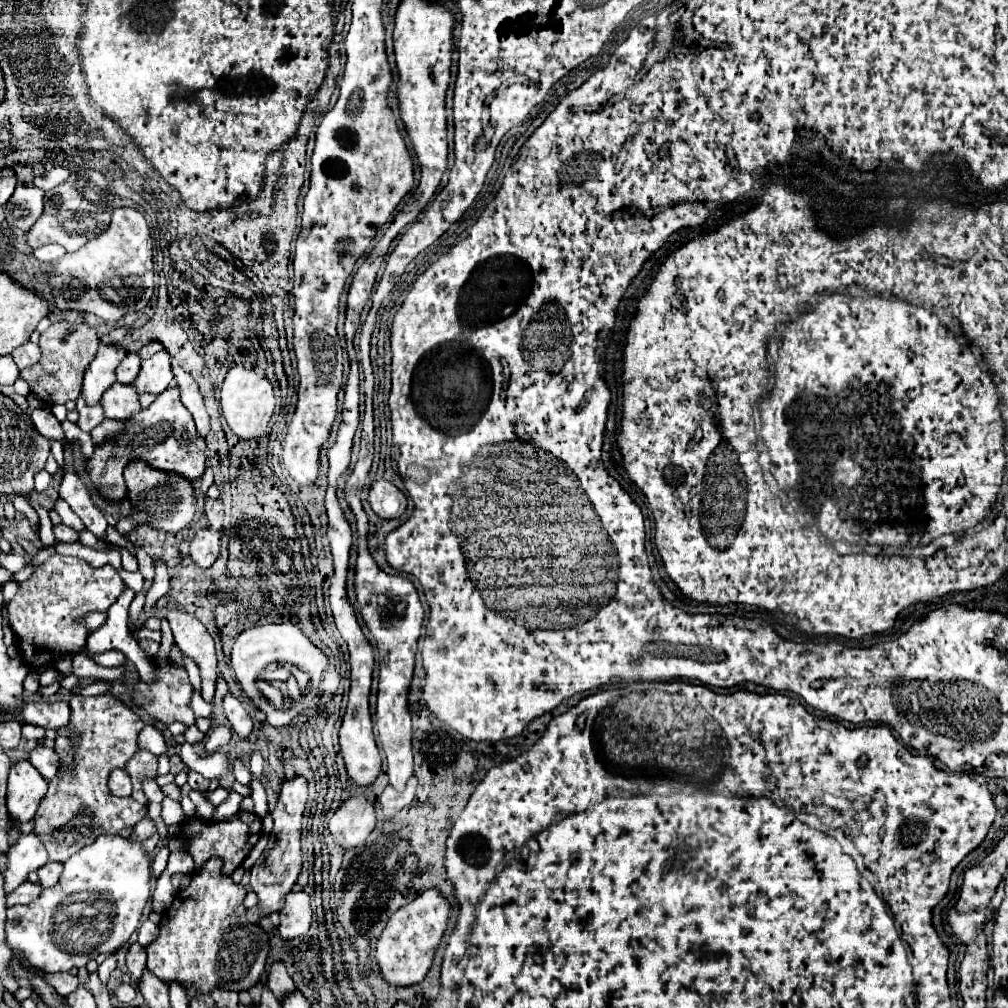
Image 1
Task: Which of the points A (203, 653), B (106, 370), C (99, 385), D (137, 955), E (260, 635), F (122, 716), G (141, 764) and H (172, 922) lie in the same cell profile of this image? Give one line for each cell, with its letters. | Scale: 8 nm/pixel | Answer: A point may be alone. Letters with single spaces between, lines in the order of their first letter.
A
B C
D
E
F
G
H

